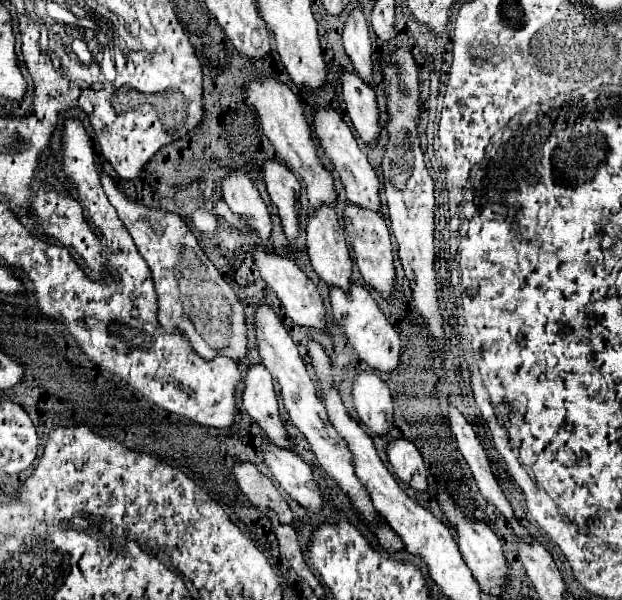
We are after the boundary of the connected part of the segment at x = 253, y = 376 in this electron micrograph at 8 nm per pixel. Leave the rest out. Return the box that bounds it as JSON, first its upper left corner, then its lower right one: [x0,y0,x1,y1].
[242,364,294,450]

